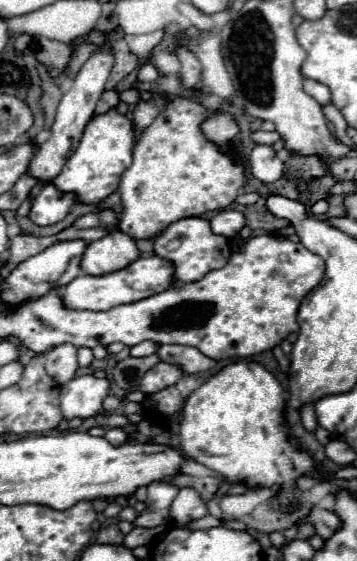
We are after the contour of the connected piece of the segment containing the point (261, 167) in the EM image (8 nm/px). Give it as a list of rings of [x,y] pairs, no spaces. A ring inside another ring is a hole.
[[[255,146],[249,154],[249,166],[251,174],[265,184],[277,182],[285,174],[285,166],[275,156],[275,150],[271,146]]]

